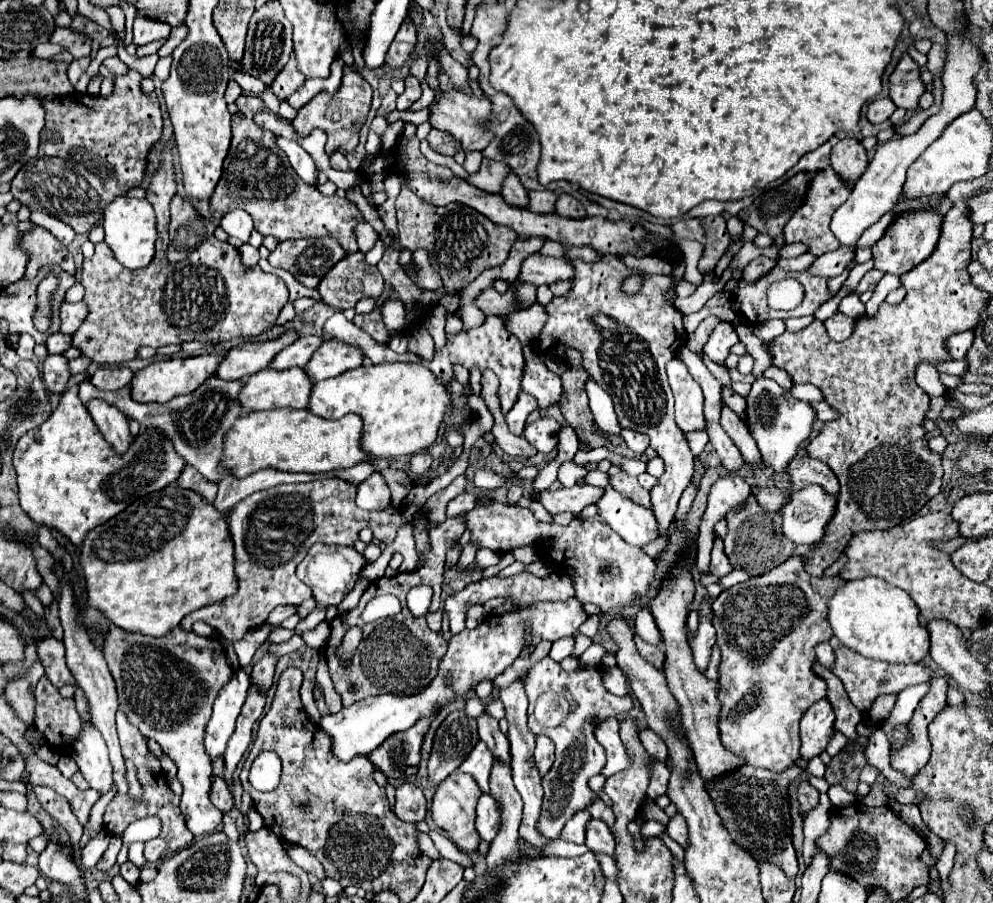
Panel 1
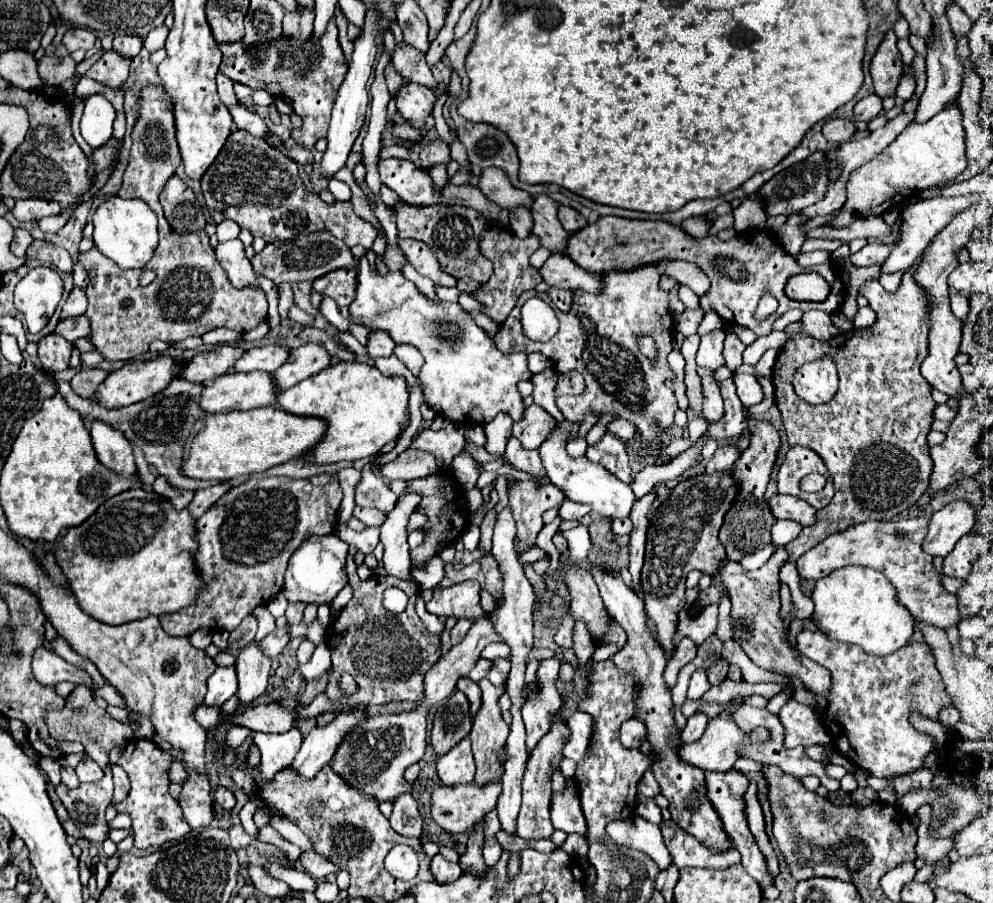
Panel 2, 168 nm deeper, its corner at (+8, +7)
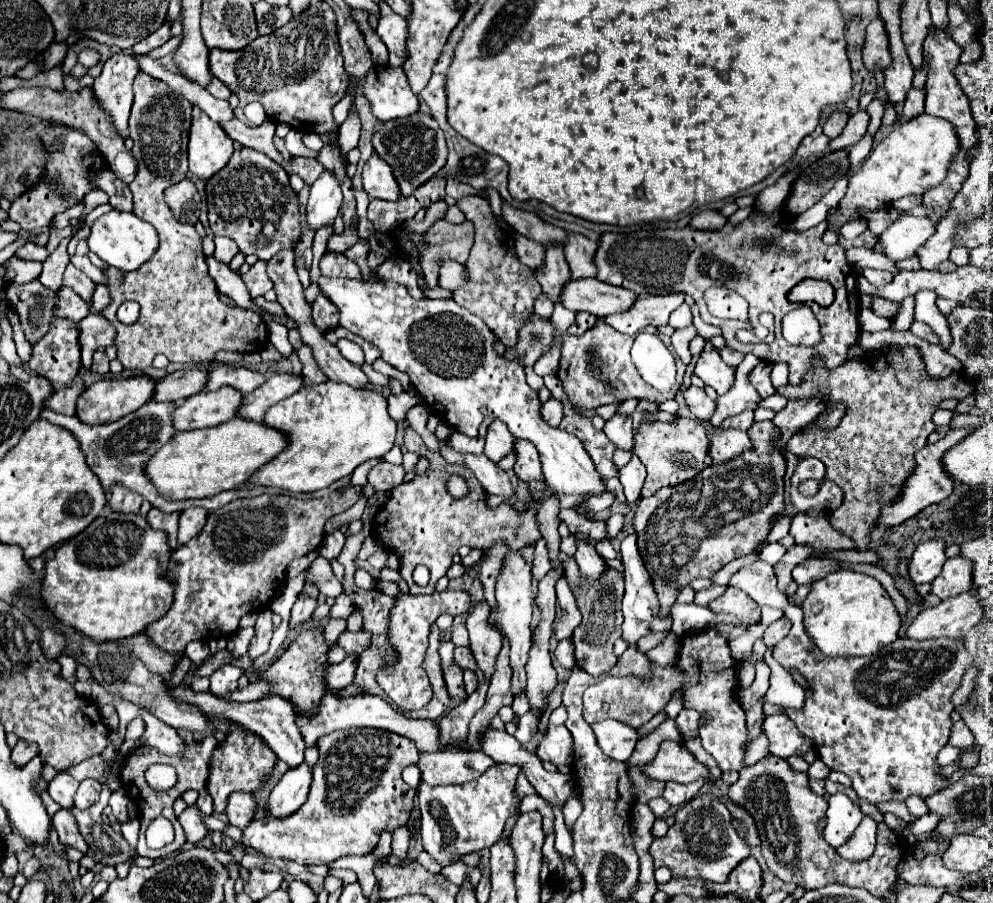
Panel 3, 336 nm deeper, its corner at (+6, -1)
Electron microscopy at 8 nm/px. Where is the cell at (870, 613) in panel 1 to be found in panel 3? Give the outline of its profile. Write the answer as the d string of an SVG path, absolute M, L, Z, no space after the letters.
M838 570L830 576L824 576L822 580L812 584L810 594L802 602L804 612L804 630L812 638L812 642L826 654L826 656L870 656L878 652L878 648L894 642L898 638L900 630L900 614L894 608L892 598L886 594L886 590L880 586L880 582L872 576L858 574L852 570Z

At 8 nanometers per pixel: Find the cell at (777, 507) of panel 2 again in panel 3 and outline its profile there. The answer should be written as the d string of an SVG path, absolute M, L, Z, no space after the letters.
M796 514L792 518L790 536L796 542L808 542L818 552L834 550L856 550L856 544L842 532L834 530L826 516L806 516Z

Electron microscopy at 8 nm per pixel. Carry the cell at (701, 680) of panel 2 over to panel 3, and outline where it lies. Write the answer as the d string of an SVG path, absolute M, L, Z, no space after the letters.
M680 710L680 714L676 716L676 728L682 734L684 740L694 740L698 738L698 720L700 716L690 712L690 710Z

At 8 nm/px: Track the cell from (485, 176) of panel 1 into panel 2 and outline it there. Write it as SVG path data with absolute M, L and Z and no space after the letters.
M484 168L478 178L478 188L486 198L502 208L516 208L520 204L530 208L532 204L532 196L516 188L502 168Z

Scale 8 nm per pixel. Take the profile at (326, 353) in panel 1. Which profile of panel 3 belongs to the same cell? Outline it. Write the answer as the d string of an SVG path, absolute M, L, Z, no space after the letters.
M272 374L264 384L260 384L254 392L244 394L244 400L236 412L242 420L262 422L266 410L280 400L292 396L302 388L302 376L294 374Z

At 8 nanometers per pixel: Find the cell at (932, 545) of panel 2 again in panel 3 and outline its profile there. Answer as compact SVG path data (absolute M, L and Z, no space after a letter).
M928 540L916 548L908 564L908 576L916 586L932 582L940 574L944 562L946 556L944 556L942 540Z

